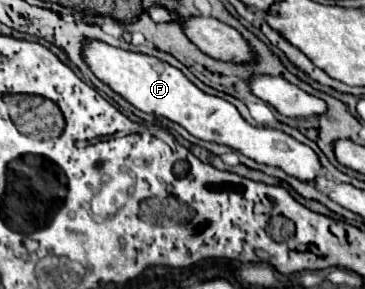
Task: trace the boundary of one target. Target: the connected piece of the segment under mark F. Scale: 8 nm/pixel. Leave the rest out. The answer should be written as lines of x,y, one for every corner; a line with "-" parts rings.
86,42
84,58
88,60
88,66
96,74
98,80
108,84
114,92
118,92
124,100
128,100
132,106
136,106
142,112
164,116
182,128
186,128
192,136
216,144
226,144
244,156
256,160
258,164
268,164
284,170
286,174
298,178
300,182
314,184
316,174
322,170
322,164
316,156
316,152
294,140
282,130
274,128
260,128
248,124
234,104
230,104
224,98
204,94
198,86
194,86
178,68
170,66
168,62
162,62
158,58
120,50
114,46
108,46
104,42

